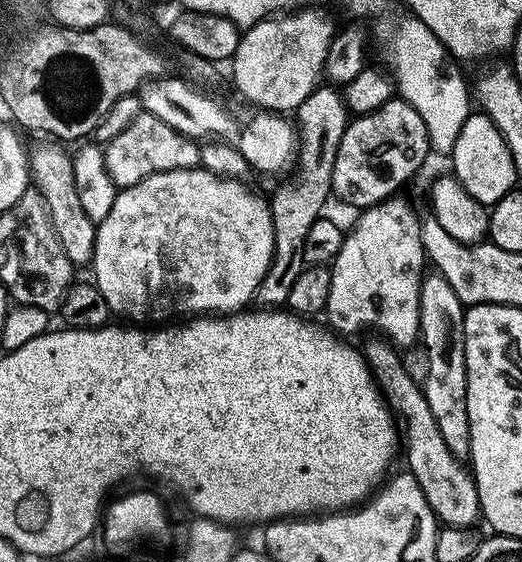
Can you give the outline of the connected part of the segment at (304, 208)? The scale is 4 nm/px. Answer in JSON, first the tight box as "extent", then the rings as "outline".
{"extent":[255,83,350,306],"outline":[[[329,83],[318,85],[295,111],[295,128],[299,134],[297,161],[301,163],[301,170],[287,185],[279,186],[273,193],[273,201],[268,202],[273,220],[273,258],[271,267],[267,267],[267,275],[263,275],[263,283],[257,288],[255,301],[258,306],[284,306],[295,279],[299,279],[301,270],[306,268],[303,243],[311,231],[311,223],[319,220],[326,212],[325,204],[331,201],[335,155],[339,155],[339,142],[343,140],[343,131],[347,131],[350,120],[344,96]]]}

